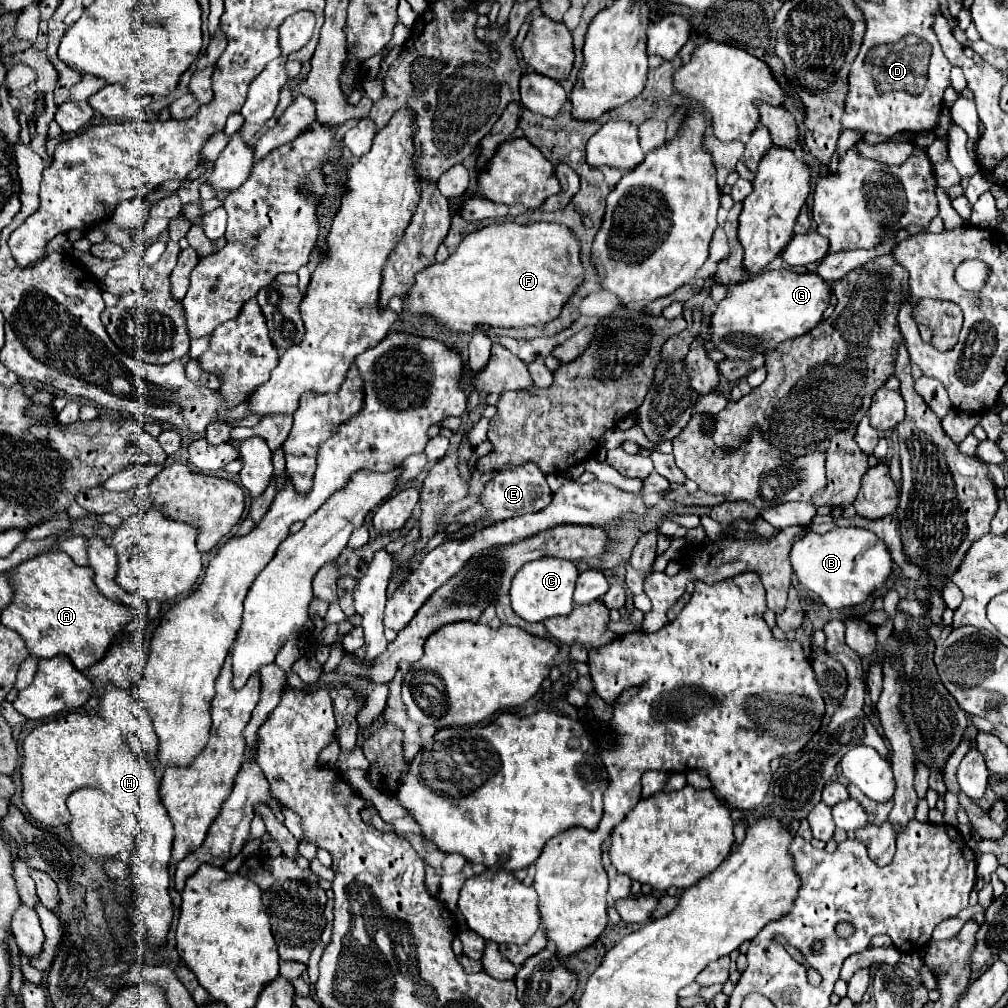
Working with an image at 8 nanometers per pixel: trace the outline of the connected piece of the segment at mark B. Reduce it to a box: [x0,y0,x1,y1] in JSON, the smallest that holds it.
[791,527,893,609]

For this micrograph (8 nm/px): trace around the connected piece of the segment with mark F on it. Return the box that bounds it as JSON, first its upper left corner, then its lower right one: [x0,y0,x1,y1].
[405,221,583,333]

